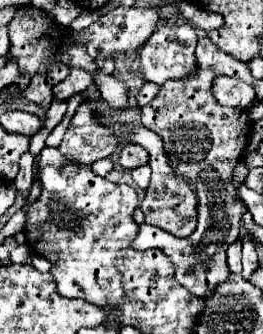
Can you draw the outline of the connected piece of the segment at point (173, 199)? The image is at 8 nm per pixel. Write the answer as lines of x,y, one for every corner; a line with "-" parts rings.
138,128
132,136
130,134
122,134
122,140
132,140
136,144
140,144
142,148
146,148
150,152
150,168
152,168
152,182
146,190
146,196
144,196
144,202
140,204
140,210
144,212
144,218
146,218
146,224
152,224
152,226
158,226
160,230
164,232
170,232
172,236
176,238
188,238
194,230
196,230
196,194
192,190
192,186
182,178
178,176
168,158
166,158
166,152
164,152
164,146
162,146
162,140
150,132
148,128

